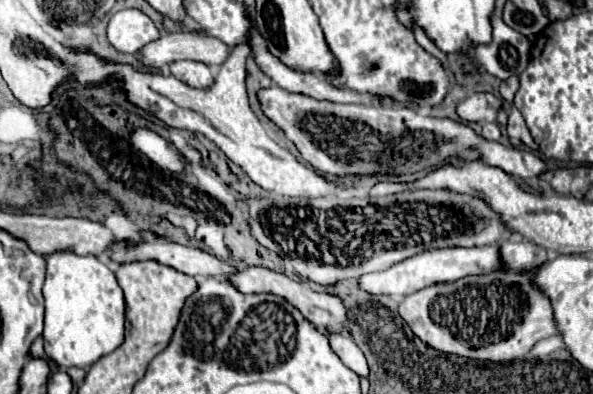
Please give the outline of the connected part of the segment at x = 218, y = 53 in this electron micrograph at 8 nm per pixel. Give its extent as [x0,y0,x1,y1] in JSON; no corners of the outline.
[140,32,230,68]

